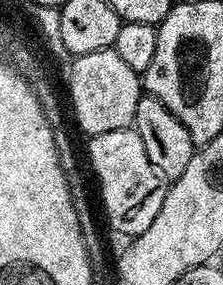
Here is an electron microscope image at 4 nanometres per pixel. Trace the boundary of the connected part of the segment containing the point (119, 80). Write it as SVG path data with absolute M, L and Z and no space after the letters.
M115 48L102 49L86 53L72 60L71 74L67 77L67 89L71 92L71 109L75 112L75 121L90 136L101 135L102 132L117 131L127 126L134 126L137 103L141 96L141 77L128 67L117 55Z

